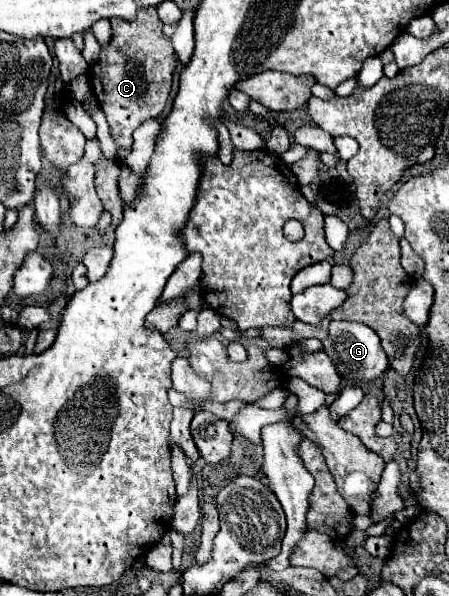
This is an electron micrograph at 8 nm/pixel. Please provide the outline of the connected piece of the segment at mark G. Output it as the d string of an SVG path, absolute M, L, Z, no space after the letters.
M331 321L329 323L329 335L323 341L323 351L335 361L343 381L347 385L363 385L371 379L379 377L387 367L389 361L385 357L385 351L381 347L379 337L375 331L363 323L349 323L349 321Z

